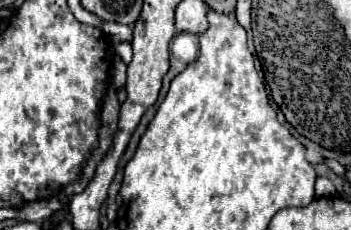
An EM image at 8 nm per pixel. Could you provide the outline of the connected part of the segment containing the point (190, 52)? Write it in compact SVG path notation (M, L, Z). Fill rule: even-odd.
M178 32L174 36L174 42L172 42L170 70L164 76L164 86L160 90L160 98L166 96L172 78L178 76L188 64L192 64L196 60L196 56L198 56L198 36L196 34L188 34L188 32Z

